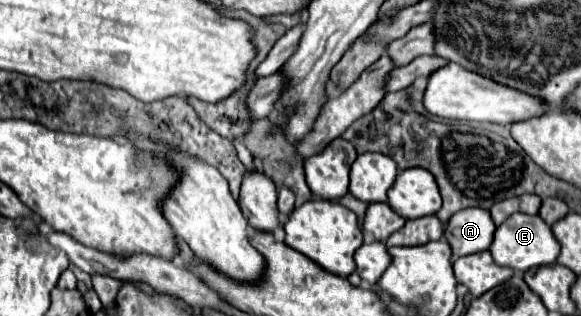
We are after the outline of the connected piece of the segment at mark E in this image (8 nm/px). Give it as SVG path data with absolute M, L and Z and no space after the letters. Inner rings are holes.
M512 214L504 224L500 224L494 232L494 242L490 244L490 254L494 254L494 262L500 266L508 266L512 270L528 270L532 266L554 264L560 254L560 244L556 242L550 226L540 216L528 214Z

